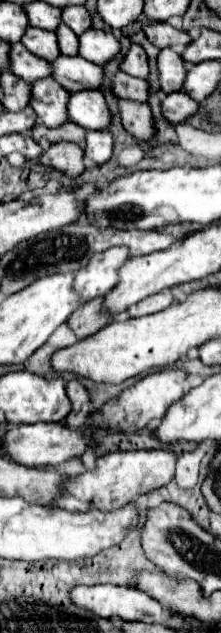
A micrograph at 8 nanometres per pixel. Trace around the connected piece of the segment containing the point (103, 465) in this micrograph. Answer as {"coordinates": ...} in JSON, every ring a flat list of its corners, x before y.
{"coordinates":[[136,449,136,451,118,451,108,453,96,459,96,469,86,471,64,485,62,497,54,501,54,507,62,507,68,511,90,511,102,509,110,511,136,499,138,495,150,493,168,485,174,479,176,453,170,449]]}

